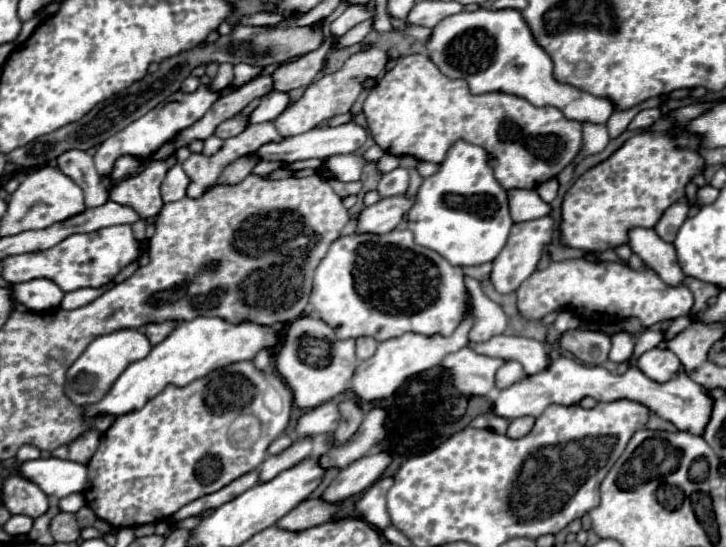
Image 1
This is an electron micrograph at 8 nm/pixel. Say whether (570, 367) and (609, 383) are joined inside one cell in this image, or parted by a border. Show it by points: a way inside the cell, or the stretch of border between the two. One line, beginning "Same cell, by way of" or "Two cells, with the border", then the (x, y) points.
Same cell, by way of (587, 378)

